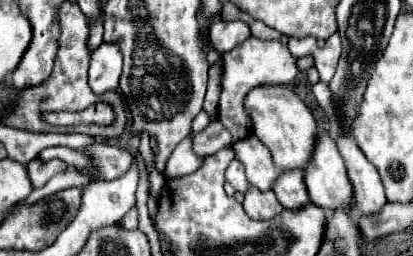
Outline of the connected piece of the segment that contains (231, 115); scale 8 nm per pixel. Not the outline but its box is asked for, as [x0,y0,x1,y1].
[218,37,296,141]

